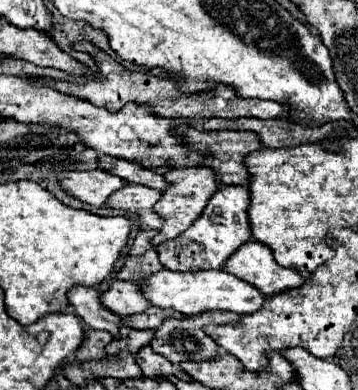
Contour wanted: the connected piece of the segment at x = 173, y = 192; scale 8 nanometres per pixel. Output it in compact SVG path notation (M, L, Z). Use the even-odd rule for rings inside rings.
M185 167L185 169L169 169L165 173L165 181L169 181L169 187L163 191L163 197L155 203L155 211L161 215L161 219L165 221L161 227L161 233L167 239L177 237L181 231L185 231L193 219L197 219L201 215L201 211L205 209L209 197L219 189L217 181L215 181L215 173L209 167Z

